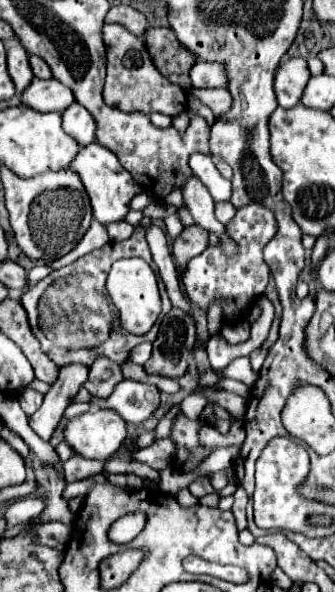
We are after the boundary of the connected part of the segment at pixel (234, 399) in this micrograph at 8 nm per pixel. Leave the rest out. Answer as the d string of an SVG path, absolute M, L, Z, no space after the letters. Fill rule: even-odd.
M213 388L207 390L207 402L217 402L221 408L225 408L235 420L241 420L245 414L245 398L231 394L231 392L215 392Z

